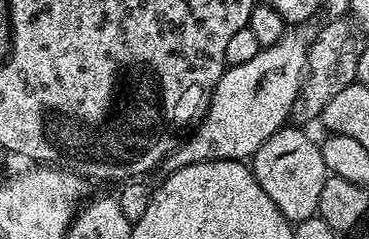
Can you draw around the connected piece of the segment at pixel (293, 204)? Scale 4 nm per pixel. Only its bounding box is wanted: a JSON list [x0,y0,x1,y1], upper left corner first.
[252,126,328,222]

